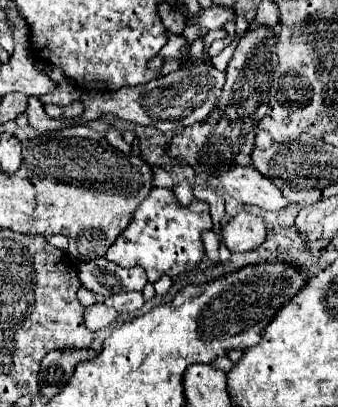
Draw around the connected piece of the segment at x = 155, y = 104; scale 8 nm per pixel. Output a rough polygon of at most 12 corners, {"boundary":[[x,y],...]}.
{"boundary":[[202,61],[142,87],[83,91],[80,117],[52,119],[38,97],[26,117],[38,133],[98,117],[180,131],[206,115],[226,75]]}

